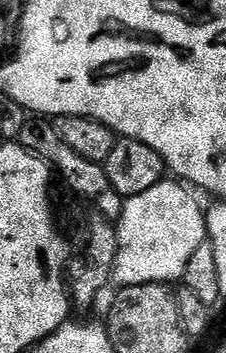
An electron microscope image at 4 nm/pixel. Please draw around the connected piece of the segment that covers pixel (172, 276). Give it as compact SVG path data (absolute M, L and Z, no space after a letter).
M164 179L156 187L144 191L144 195L125 198L122 215L116 221L118 254L113 280L119 286L175 283L185 278L196 247L207 240L206 215L193 195L185 184Z

